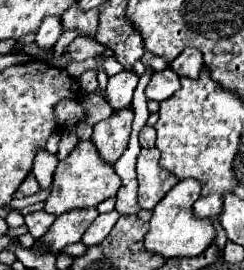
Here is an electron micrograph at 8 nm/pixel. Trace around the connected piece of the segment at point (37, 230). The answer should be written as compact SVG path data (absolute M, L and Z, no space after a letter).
M41 210L41 212L27 214L25 216L25 224L27 224L29 232L33 234L33 238L41 238L49 230L49 226L55 222L55 218L57 218L55 214L49 214L49 212Z

